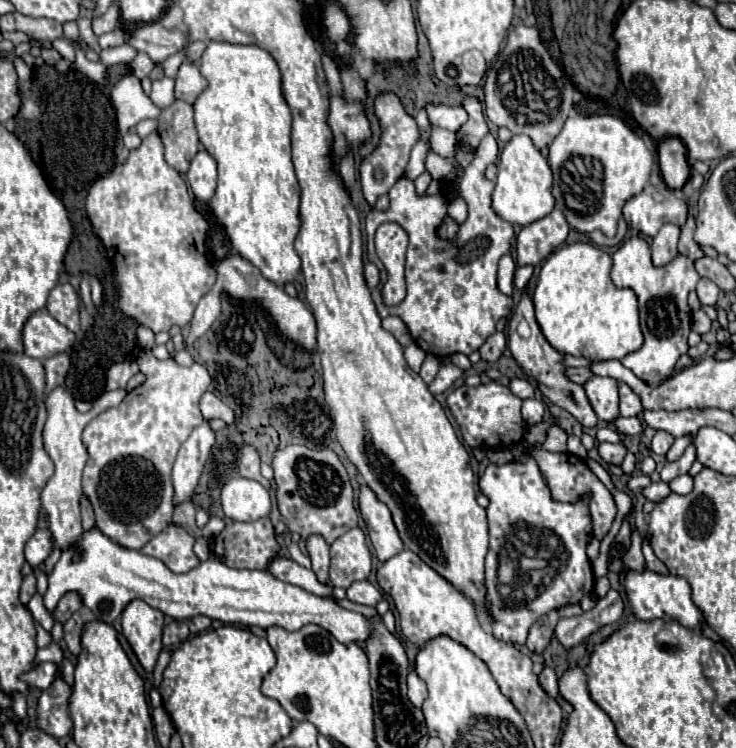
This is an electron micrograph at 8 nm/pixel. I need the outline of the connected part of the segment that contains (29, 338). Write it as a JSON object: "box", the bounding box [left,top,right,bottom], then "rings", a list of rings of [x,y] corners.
{"box":[22,308,76,360],"rings":[[[46,308],[36,310],[26,322],[22,330],[22,344],[24,352],[32,358],[46,360],[58,352],[68,350],[76,340],[66,326],[56,322]]]}

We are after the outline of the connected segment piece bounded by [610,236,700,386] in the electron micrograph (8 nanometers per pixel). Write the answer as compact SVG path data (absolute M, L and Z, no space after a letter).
M630 236L612 254L612 282L618 288L632 288L640 302L640 326L644 334L644 344L640 350L622 358L622 364L632 370L640 380L650 386L666 380L682 354L688 350L690 334L690 306L688 294L696 288L700 276L688 256L678 254L666 266L654 266L650 260L650 244L640 236Z

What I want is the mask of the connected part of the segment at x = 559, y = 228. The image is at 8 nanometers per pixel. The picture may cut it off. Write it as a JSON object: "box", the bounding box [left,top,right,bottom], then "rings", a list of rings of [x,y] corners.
{"box":[516,208,570,266],"rings":[[[554,208],[548,216],[528,224],[518,232],[516,240],[516,262],[518,266],[536,266],[540,264],[550,252],[563,245],[570,226],[562,214],[562,210]]]}

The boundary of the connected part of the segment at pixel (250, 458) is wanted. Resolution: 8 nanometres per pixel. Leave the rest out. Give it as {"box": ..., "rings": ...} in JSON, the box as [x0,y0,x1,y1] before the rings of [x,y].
{"box":[240,444,270,490],"rings":[[[244,444],[240,450],[240,476],[260,482],[266,490],[270,490],[270,482],[260,474],[260,454],[254,444]]]}

